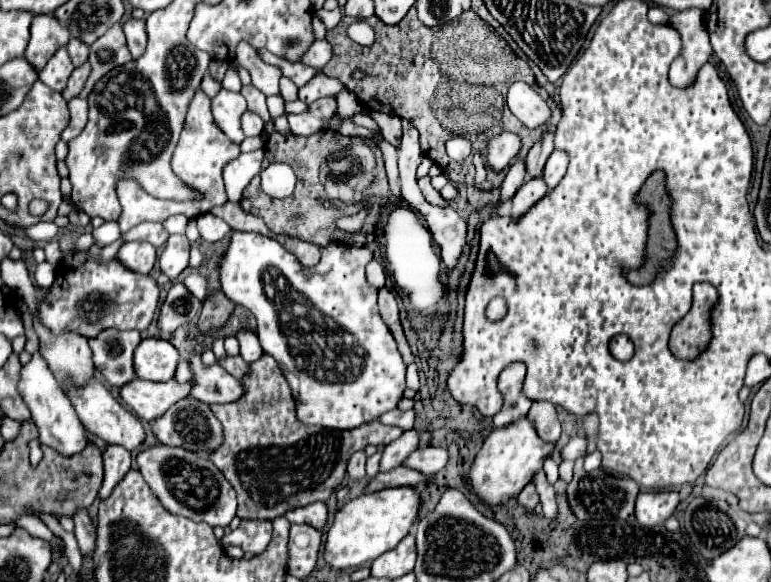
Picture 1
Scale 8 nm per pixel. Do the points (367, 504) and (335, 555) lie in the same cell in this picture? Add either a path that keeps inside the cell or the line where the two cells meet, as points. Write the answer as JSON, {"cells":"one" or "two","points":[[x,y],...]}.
{"cells":"one","points":[[356,533]]}

